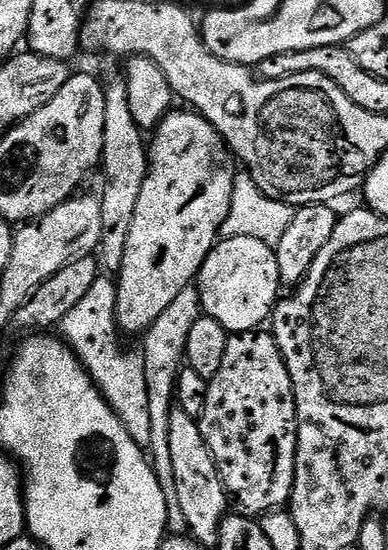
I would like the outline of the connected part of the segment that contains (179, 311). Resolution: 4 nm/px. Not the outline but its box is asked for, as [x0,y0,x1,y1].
[140,288,202,456]

